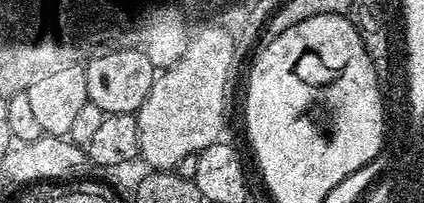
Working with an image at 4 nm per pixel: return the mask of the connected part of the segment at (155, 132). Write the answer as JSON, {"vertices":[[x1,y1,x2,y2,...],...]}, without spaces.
{"vertices":[[206,32,198,40,191,37,182,57,155,76,152,91,136,114,138,152,151,170,173,170,184,155,199,154,223,136,228,101,222,98,222,86,229,61,230,38,221,32]]}

